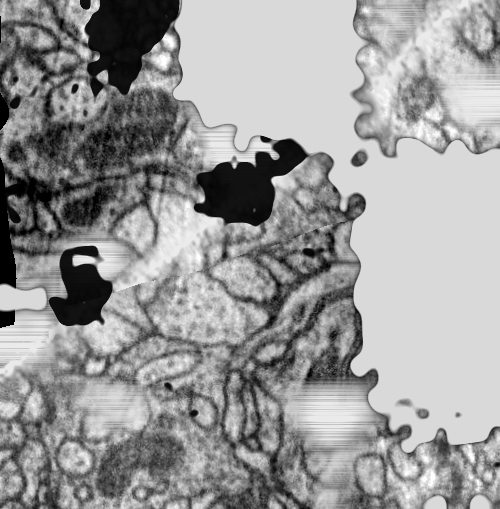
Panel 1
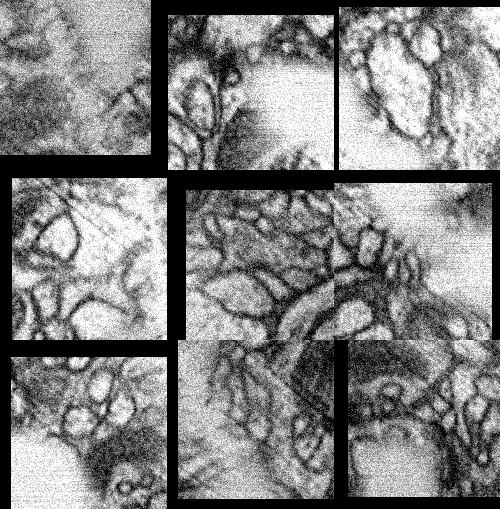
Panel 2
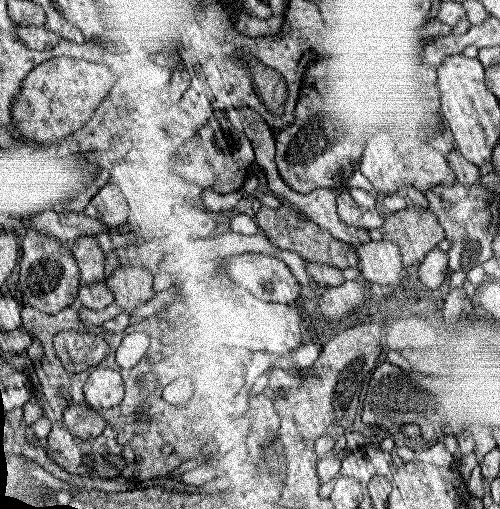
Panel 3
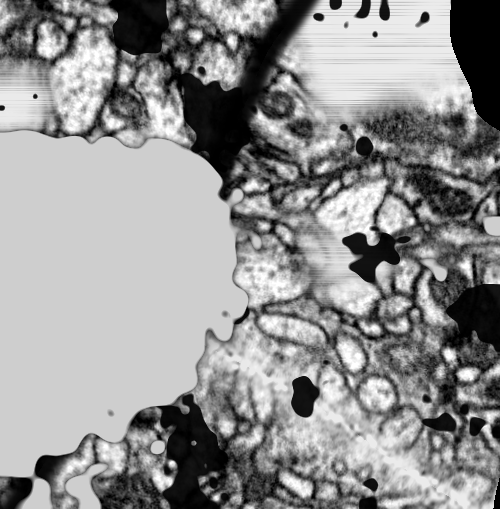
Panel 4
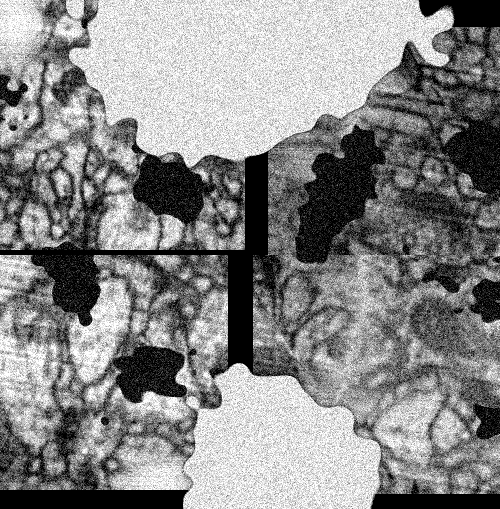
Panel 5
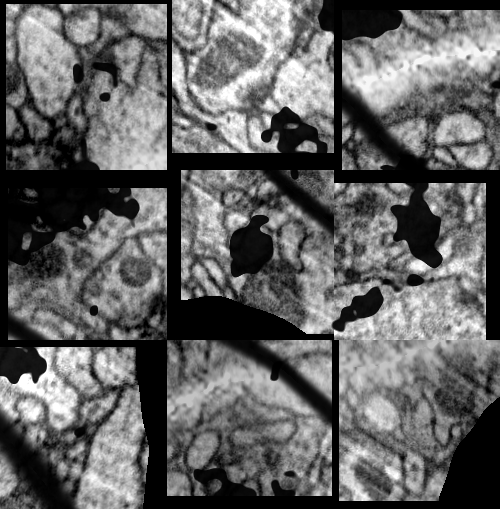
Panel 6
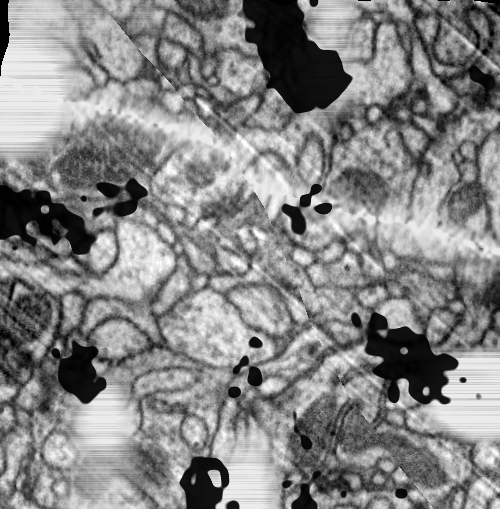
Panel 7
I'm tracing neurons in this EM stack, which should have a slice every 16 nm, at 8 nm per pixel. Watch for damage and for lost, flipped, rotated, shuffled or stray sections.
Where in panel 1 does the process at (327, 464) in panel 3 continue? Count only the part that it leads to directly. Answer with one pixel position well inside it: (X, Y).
(313, 462)

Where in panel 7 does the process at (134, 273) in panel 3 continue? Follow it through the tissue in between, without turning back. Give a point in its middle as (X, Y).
(114, 340)

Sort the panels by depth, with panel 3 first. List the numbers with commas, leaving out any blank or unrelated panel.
3, 6, 5, 4, 2, 1, 7

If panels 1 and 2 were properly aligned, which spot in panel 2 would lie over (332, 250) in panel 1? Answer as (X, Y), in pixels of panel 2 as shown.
(330, 266)

